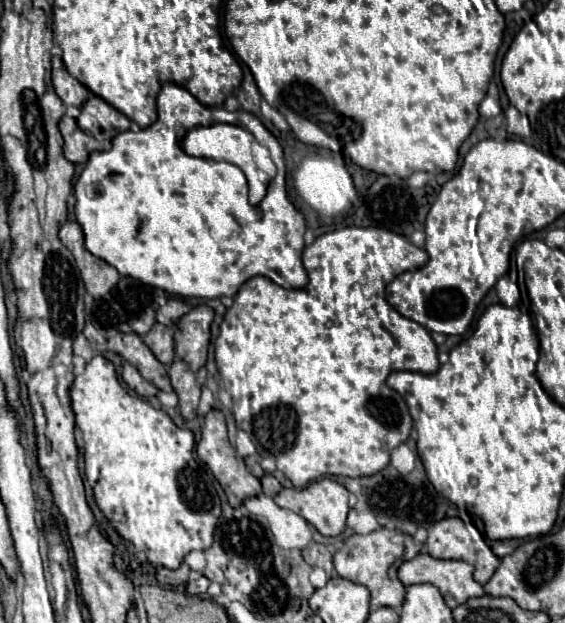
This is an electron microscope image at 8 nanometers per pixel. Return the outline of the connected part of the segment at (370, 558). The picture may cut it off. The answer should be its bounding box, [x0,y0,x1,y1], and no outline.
[335,527,405,607]

